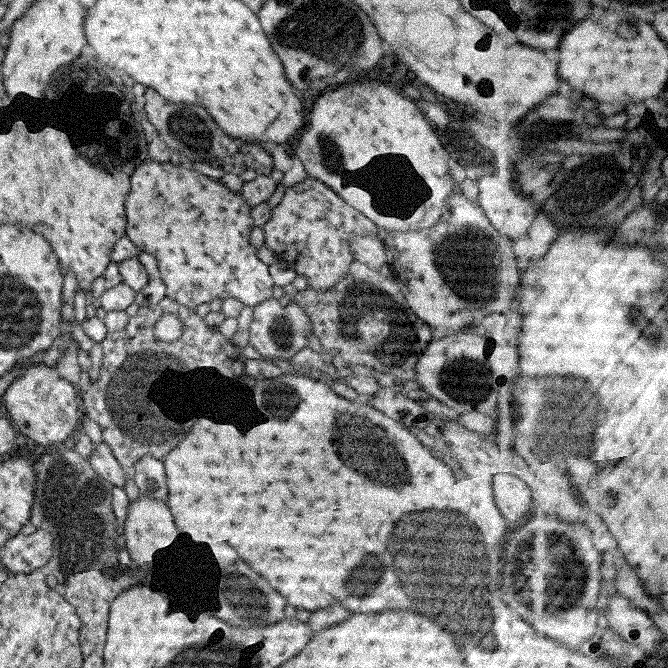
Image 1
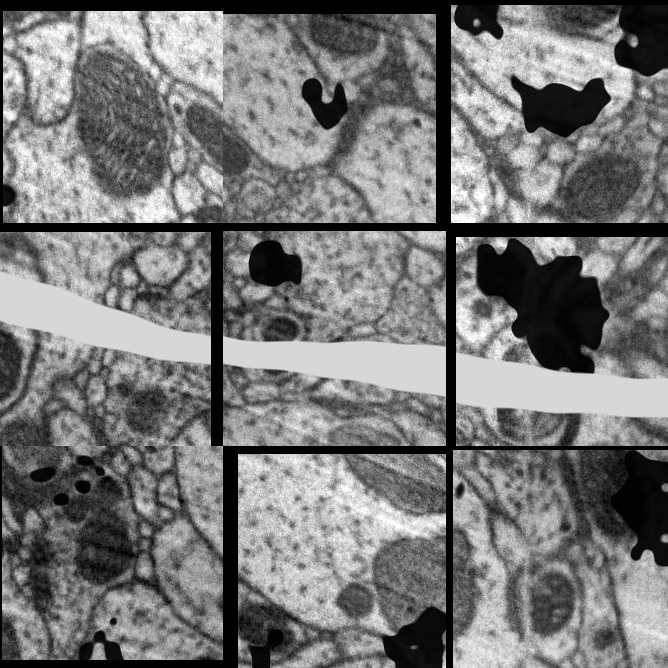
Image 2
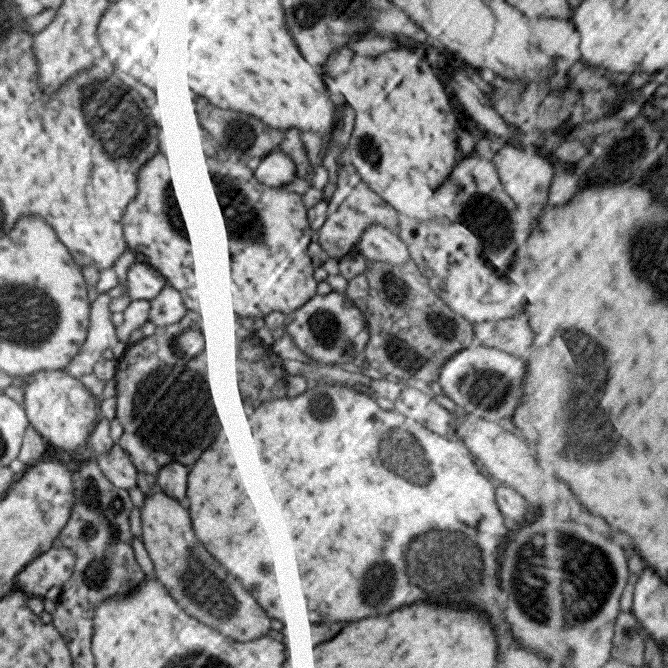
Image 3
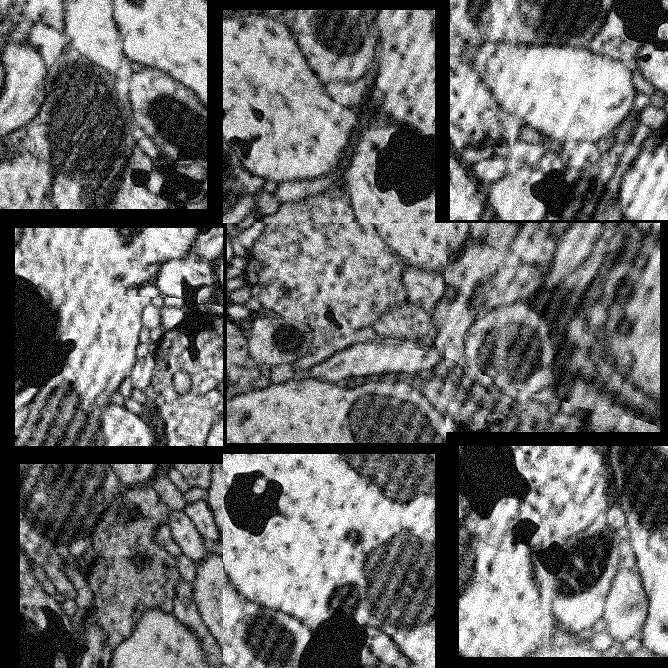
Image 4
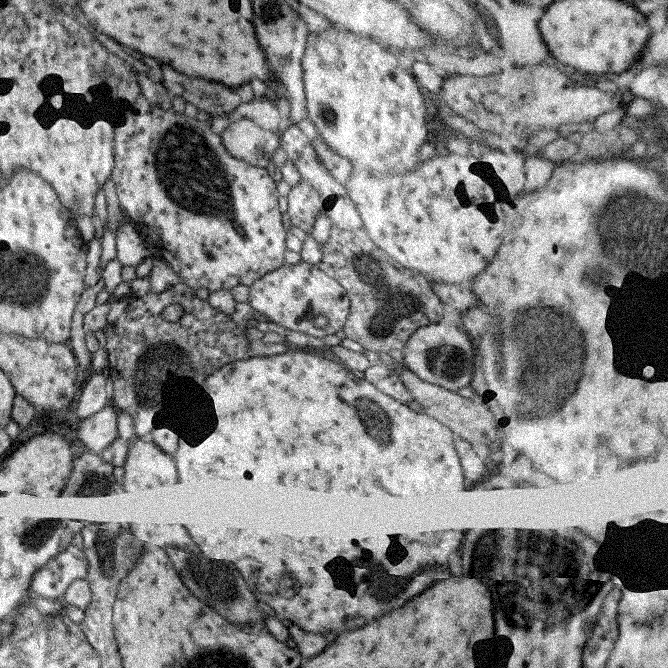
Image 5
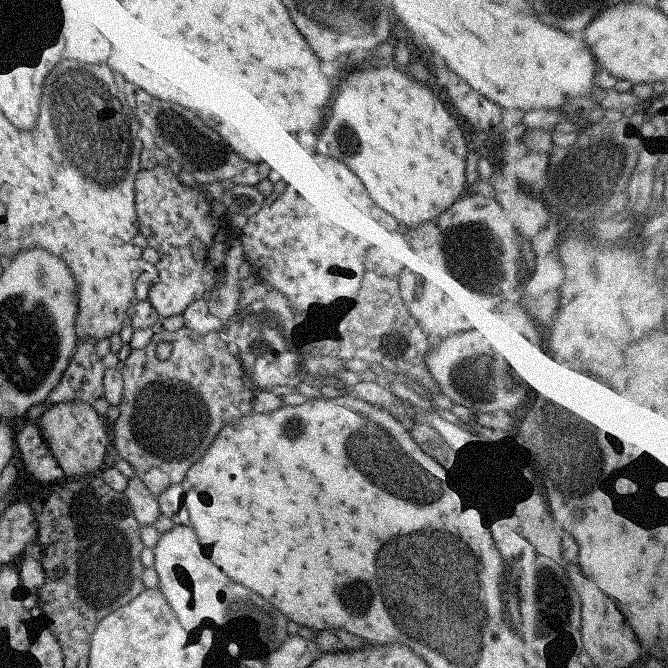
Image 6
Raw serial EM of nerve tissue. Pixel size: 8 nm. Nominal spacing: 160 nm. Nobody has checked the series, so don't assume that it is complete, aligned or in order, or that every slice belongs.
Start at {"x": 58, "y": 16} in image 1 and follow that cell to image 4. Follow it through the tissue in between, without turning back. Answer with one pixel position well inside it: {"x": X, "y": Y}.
{"x": 22, "y": 86}

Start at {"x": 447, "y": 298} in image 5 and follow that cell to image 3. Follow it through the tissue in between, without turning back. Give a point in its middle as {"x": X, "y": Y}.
{"x": 512, "y": 335}

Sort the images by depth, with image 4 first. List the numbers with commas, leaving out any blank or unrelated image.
4, 2, 6, 1, 3, 5

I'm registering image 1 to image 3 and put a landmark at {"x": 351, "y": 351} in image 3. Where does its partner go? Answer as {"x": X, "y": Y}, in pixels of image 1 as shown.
{"x": 315, "y": 341}

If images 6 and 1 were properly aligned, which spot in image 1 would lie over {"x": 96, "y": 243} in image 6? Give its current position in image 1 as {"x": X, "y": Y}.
{"x": 67, "y": 229}

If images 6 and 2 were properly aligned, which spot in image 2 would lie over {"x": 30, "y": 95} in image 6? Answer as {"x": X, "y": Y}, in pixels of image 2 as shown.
{"x": 61, "y": 73}

